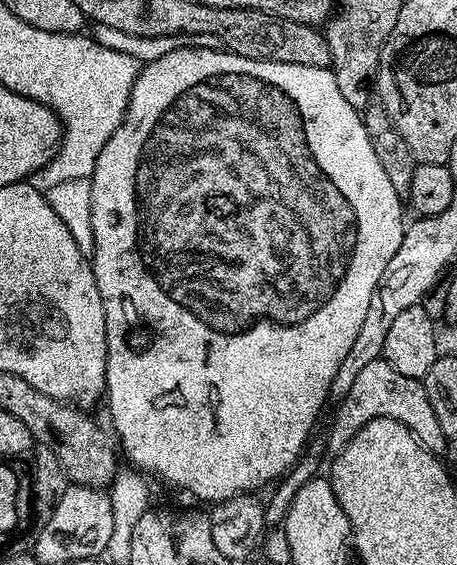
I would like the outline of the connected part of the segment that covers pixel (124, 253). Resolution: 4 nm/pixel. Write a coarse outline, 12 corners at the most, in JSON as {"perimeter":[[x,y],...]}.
{"perimeter":[[181,45],[98,152],[106,403],[304,453],[406,229],[331,69]]}

